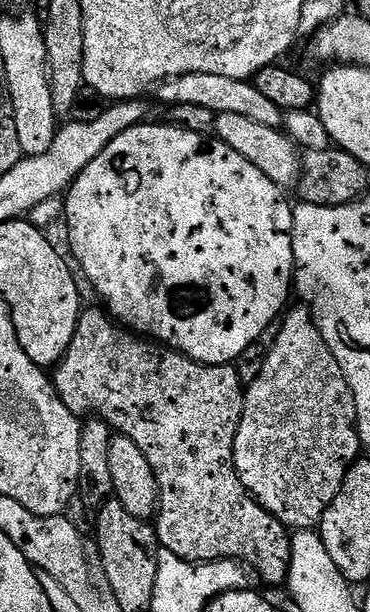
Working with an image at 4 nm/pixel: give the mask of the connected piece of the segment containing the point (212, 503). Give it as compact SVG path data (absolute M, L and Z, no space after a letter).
M83 309L80 320L76 324L76 336L72 336L72 344L68 344L68 352L58 361L52 370L52 381L60 400L68 409L82 416L87 413L86 406L91 406L97 417L105 420L117 433L128 436L144 456L148 456L148 464L152 464L152 472L156 472L156 484L158 485L158 512L156 515L156 533L159 547L174 553L186 562L203 563L214 562L218 559L234 559L249 568L253 573L258 573L270 586L278 586L290 577L290 540L291 531L276 516L272 516L260 503L255 500L244 488L240 476L234 470L234 441L238 425L242 419L244 408L244 384L240 380L233 365L206 366L202 362L193 362L178 350L172 350L168 346L161 345L153 340L147 340L142 336L135 336L128 332L127 327L119 324L105 309Z

